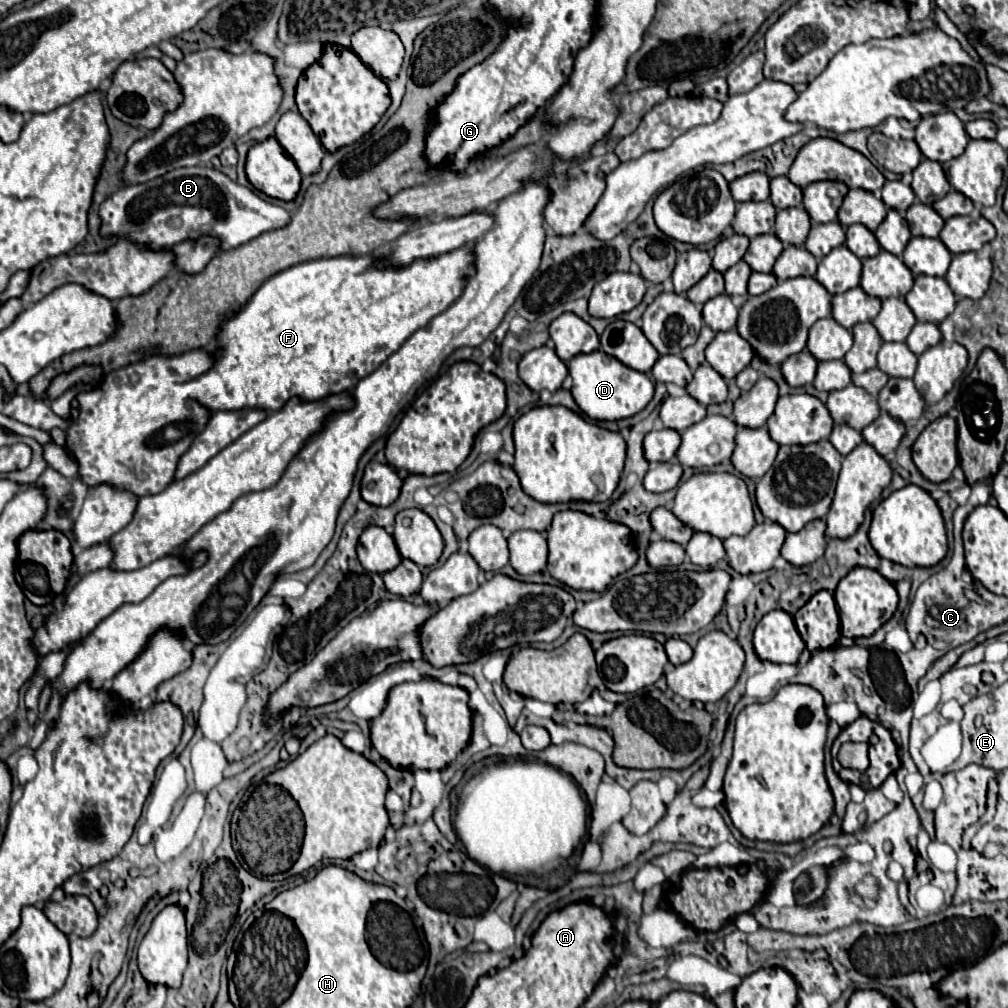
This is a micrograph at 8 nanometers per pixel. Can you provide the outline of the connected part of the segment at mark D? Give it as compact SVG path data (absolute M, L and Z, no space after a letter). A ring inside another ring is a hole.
M602 350L590 354L578 354L568 362L568 372L574 380L572 396L580 410L592 420L622 420L638 414L654 396L654 382L620 360L604 354Z

